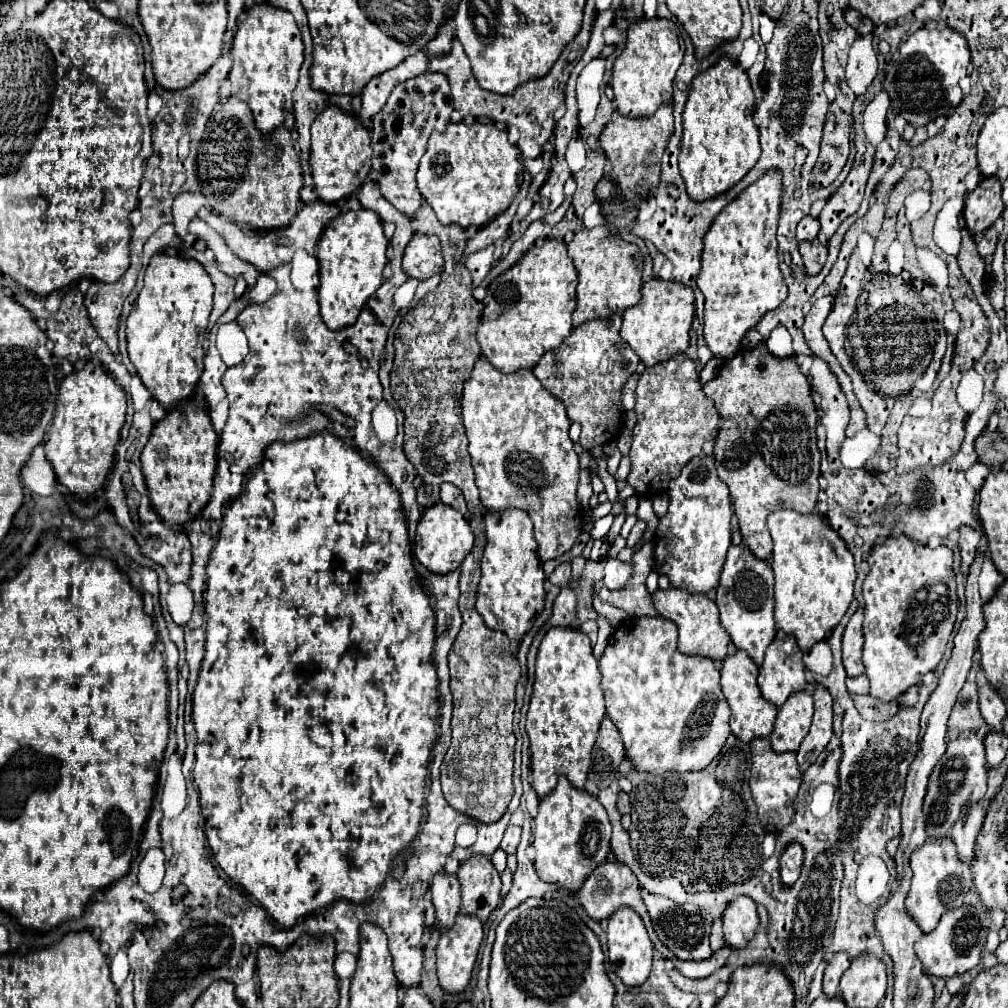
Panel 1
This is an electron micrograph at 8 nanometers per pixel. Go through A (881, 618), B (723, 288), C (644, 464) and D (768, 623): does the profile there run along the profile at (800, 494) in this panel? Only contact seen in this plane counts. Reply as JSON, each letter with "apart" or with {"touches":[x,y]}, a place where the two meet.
{"A":"apart","B":{"touches":[732,357]},"C":{"touches":[714,406]},"D":{"touches":[752,552]}}

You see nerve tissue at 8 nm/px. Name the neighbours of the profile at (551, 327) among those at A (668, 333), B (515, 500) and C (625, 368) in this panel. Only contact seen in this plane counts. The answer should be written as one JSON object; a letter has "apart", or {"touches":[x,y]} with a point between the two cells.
{"A":"apart","B":{"touches":[501,370]},"C":{"touches":[553,349]}}

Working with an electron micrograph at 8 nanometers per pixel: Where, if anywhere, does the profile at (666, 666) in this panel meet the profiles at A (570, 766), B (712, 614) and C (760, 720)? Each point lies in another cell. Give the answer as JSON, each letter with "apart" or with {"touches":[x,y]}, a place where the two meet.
{"A":{"touches":[600,687]},"B":{"touches":[678,643]},"C":{"touches":[726,701]}}

